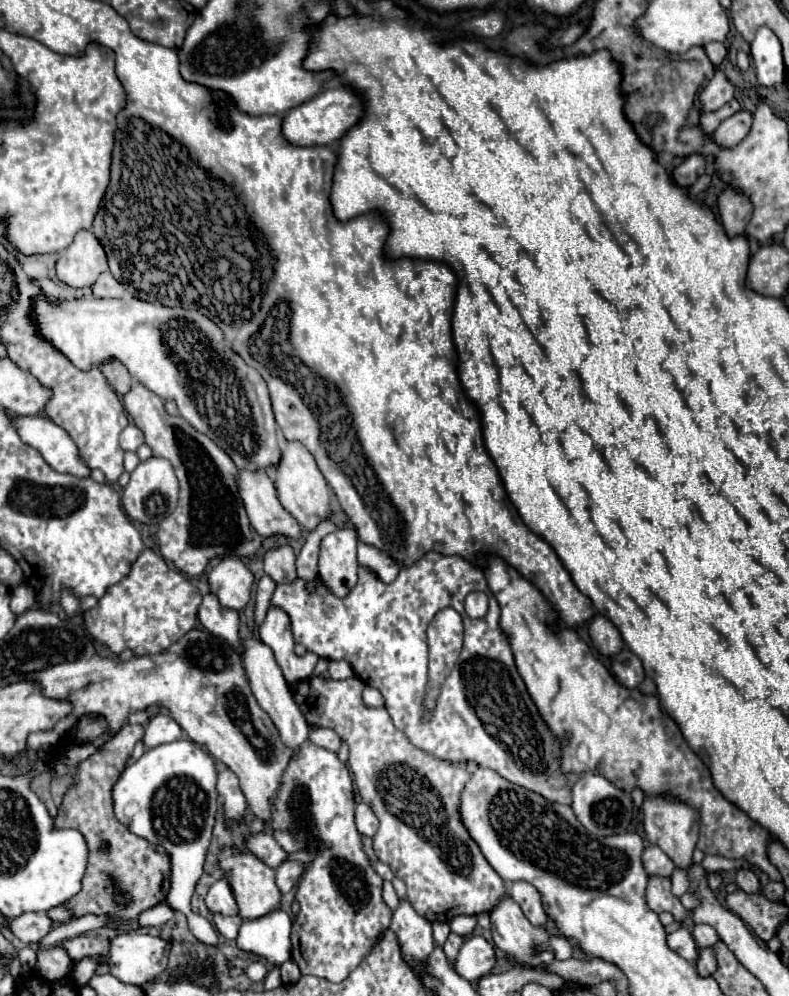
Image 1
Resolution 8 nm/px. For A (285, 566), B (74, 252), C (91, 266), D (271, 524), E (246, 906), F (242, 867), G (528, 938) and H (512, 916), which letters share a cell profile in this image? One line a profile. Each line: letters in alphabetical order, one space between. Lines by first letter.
A
B C
D
E F
G H

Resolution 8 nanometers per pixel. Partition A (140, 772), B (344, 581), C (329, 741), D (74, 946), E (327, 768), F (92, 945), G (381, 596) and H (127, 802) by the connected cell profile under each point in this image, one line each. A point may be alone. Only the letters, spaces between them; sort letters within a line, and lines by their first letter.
A H
B
C
D F
E
G

